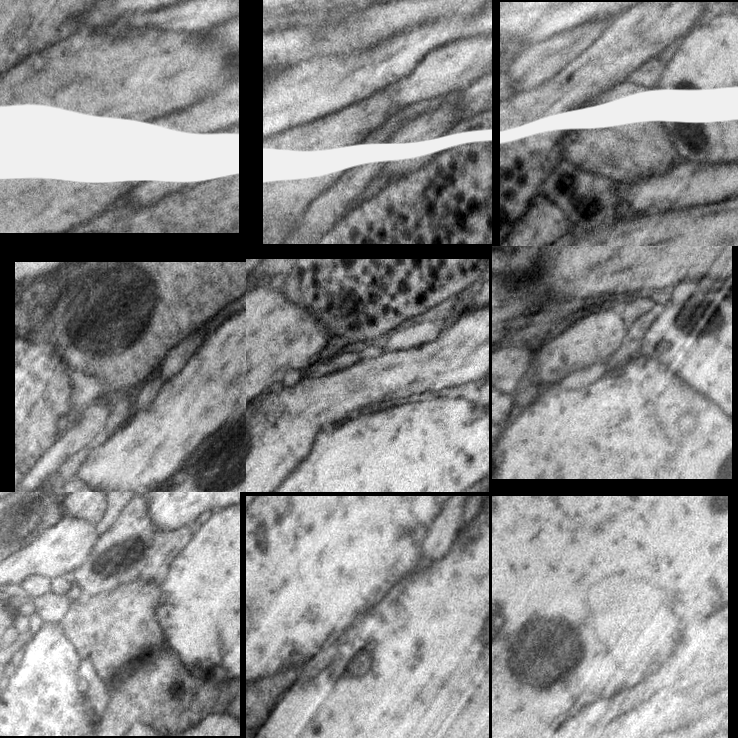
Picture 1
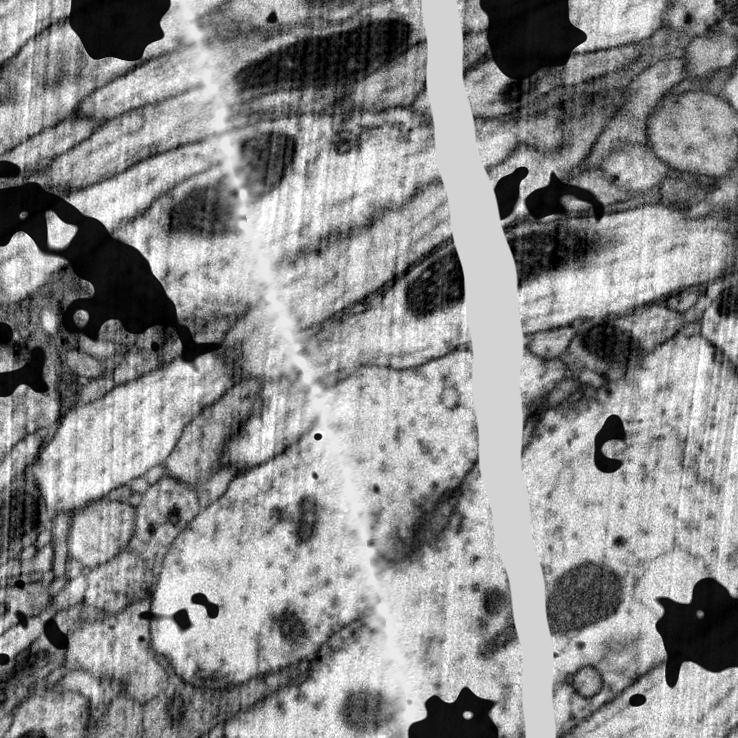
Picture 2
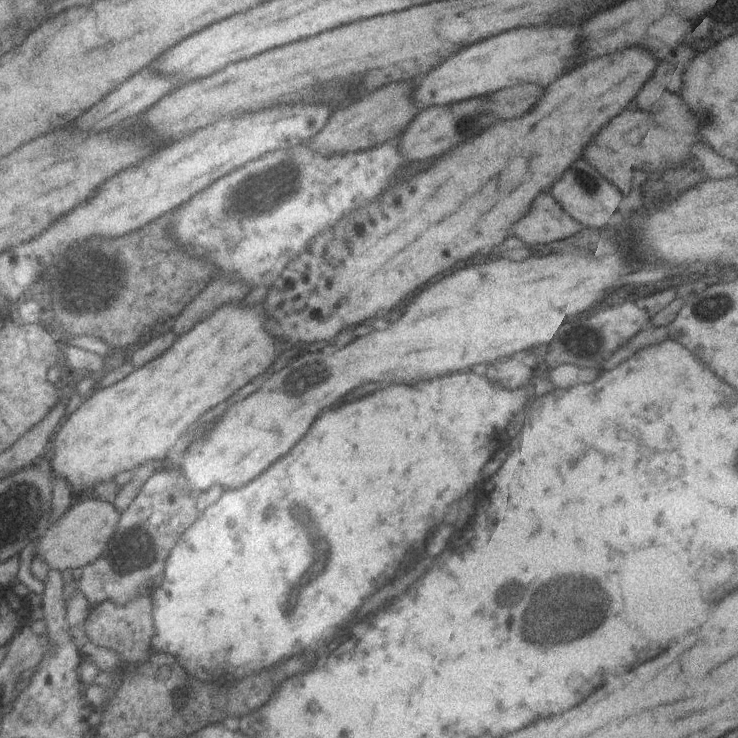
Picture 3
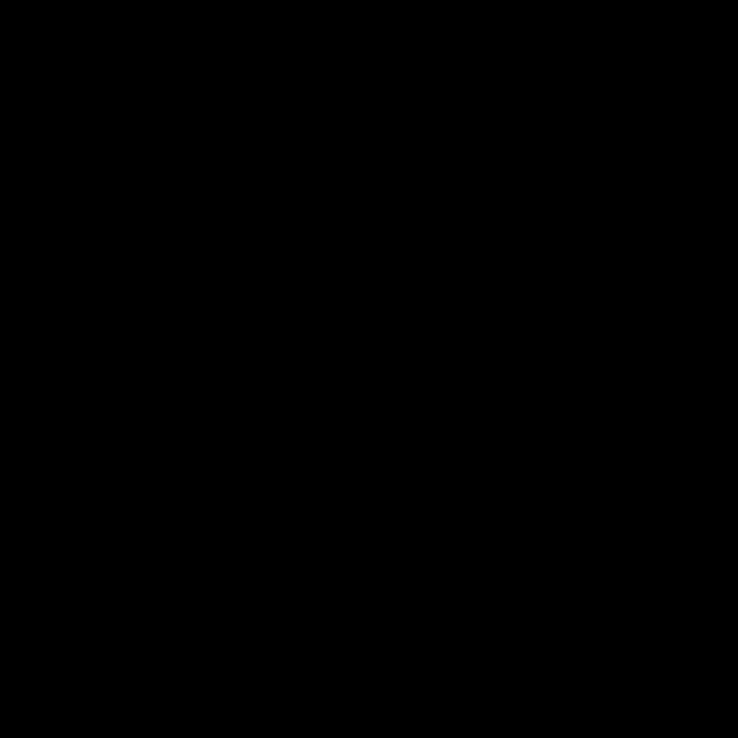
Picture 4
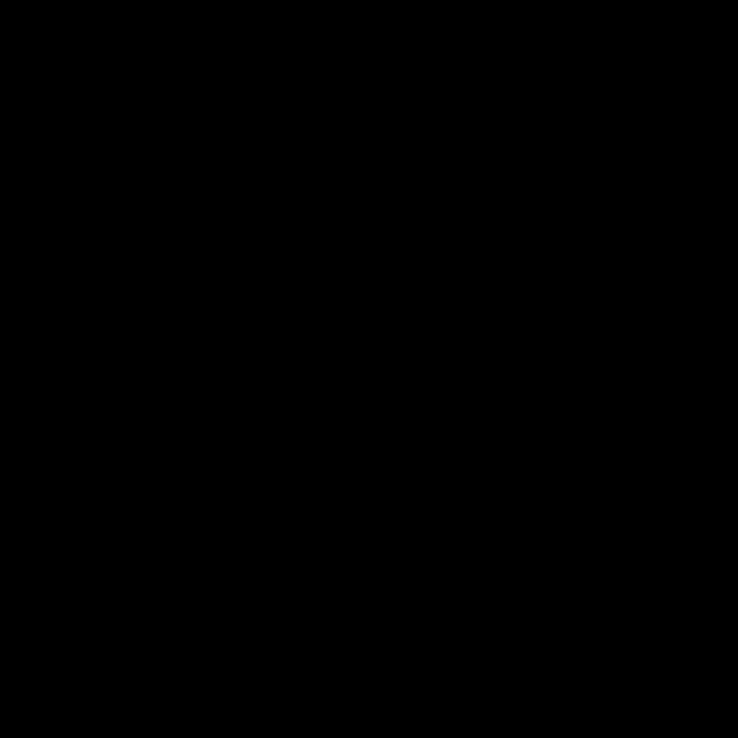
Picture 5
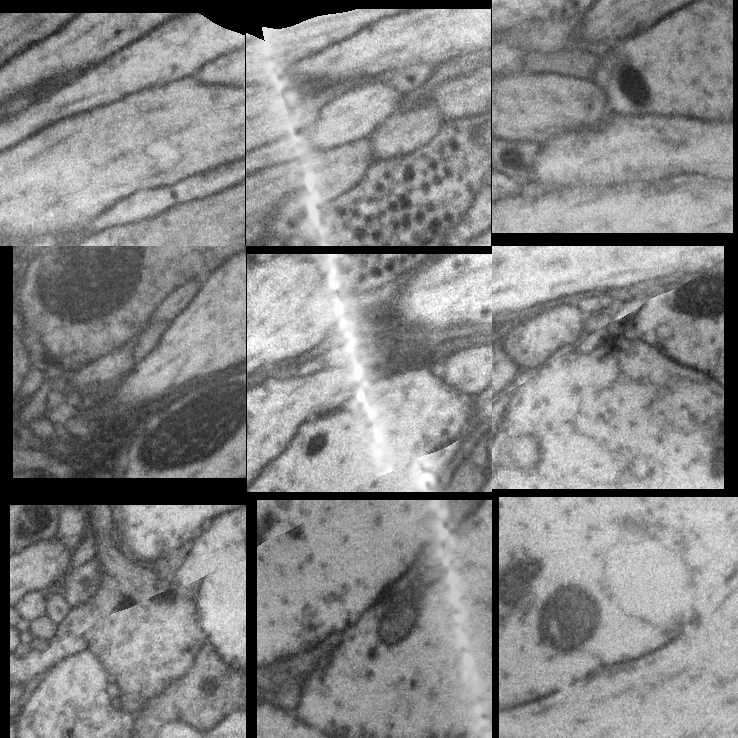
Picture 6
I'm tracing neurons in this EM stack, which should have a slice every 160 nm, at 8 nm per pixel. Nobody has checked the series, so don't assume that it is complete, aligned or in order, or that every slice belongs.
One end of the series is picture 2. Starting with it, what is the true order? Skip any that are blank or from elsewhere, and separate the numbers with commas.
2, 3, 1, 6

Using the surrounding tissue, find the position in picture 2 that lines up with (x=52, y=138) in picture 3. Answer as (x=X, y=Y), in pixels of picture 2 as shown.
(x=37, y=141)

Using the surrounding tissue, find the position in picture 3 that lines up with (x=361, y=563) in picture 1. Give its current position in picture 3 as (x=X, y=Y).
(x=358, y=548)

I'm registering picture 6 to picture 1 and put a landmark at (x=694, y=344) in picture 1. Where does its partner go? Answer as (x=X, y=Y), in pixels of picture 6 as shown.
(x=700, y=322)

